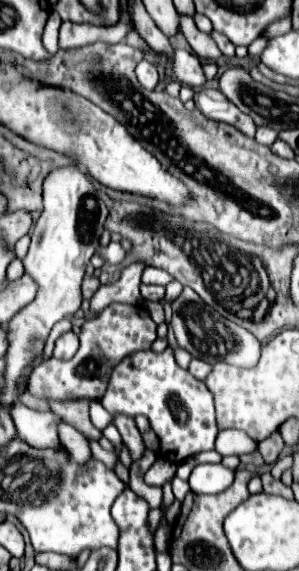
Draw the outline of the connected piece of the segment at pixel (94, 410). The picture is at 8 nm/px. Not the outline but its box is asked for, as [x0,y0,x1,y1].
[90,402,112,430]

